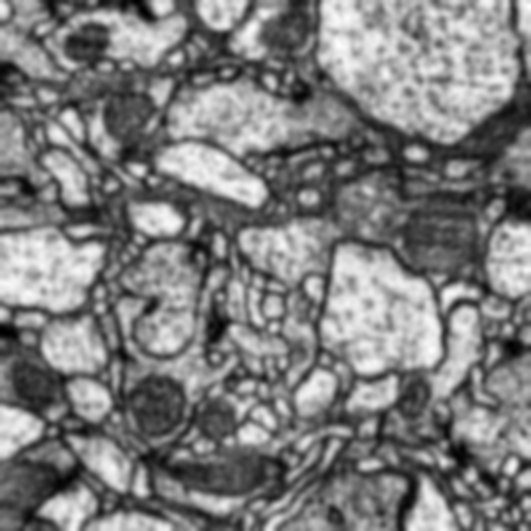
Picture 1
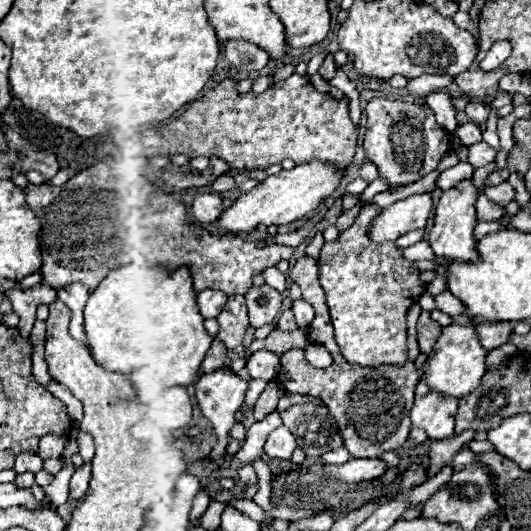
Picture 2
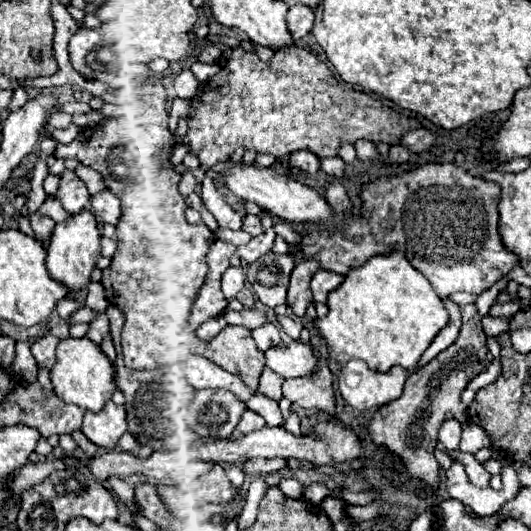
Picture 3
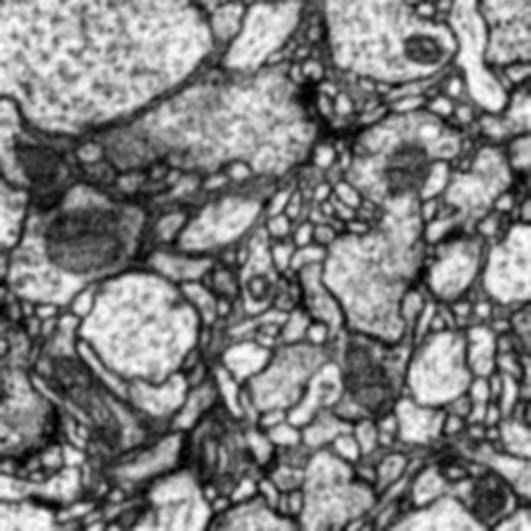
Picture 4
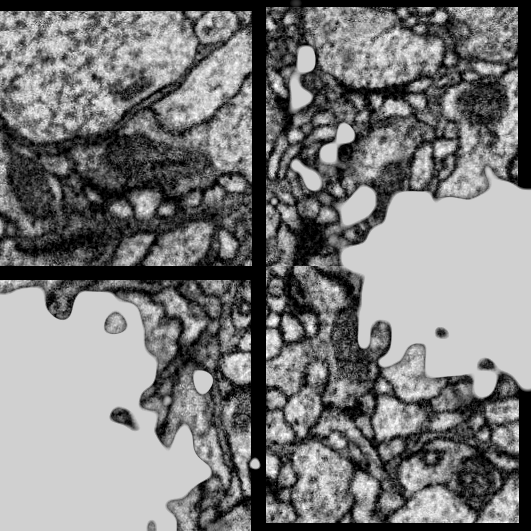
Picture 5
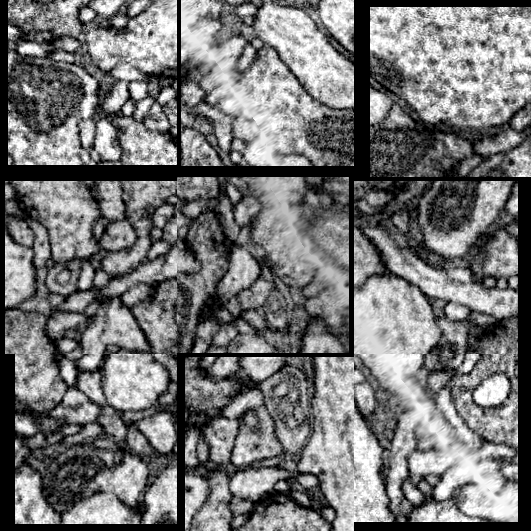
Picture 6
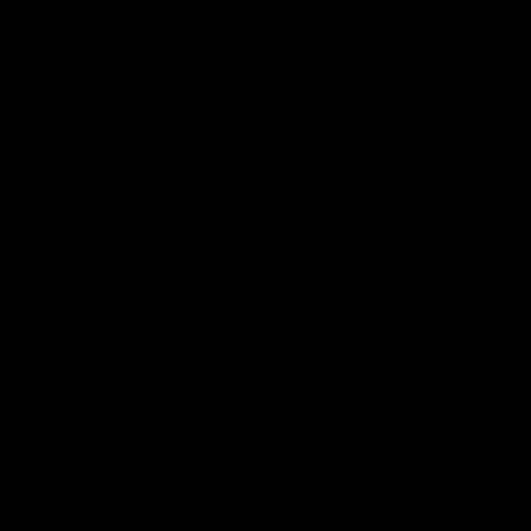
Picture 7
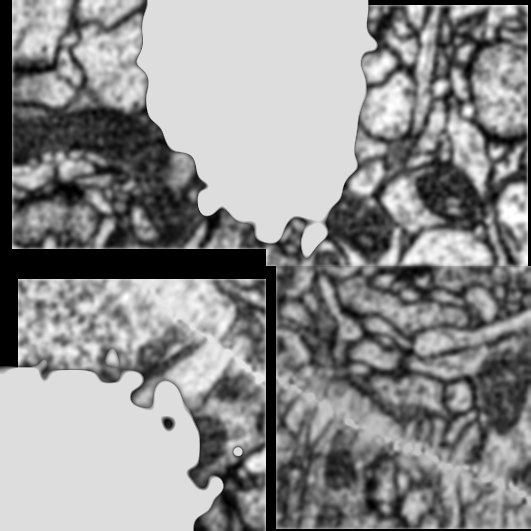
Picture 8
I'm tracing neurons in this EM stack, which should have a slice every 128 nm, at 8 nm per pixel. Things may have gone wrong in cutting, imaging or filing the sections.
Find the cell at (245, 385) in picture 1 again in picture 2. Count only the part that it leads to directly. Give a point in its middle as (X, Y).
(287, 400)

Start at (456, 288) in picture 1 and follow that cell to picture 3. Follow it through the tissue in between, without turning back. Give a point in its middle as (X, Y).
(447, 338)

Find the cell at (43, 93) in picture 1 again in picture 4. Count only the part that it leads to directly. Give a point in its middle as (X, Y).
(465, 115)

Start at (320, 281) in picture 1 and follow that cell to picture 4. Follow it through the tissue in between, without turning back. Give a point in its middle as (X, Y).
(202, 299)

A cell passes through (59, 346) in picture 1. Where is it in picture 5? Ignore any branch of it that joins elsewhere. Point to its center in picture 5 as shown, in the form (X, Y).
(414, 365)

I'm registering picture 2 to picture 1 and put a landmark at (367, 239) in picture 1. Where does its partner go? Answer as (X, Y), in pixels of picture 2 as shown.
(161, 248)

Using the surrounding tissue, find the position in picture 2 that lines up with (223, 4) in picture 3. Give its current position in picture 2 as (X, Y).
(307, 24)

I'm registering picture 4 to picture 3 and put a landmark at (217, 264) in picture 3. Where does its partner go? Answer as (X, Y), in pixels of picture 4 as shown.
(312, 276)

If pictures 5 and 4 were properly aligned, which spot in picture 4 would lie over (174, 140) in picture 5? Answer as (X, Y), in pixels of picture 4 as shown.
(188, 129)

